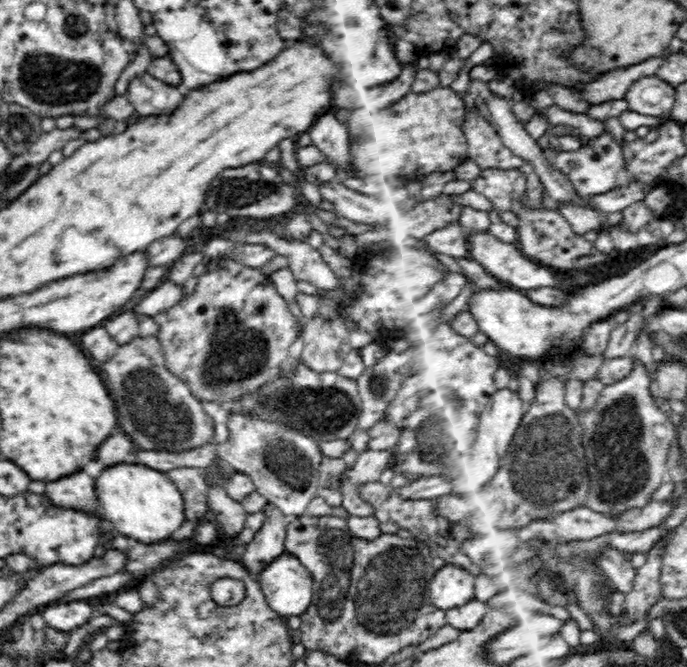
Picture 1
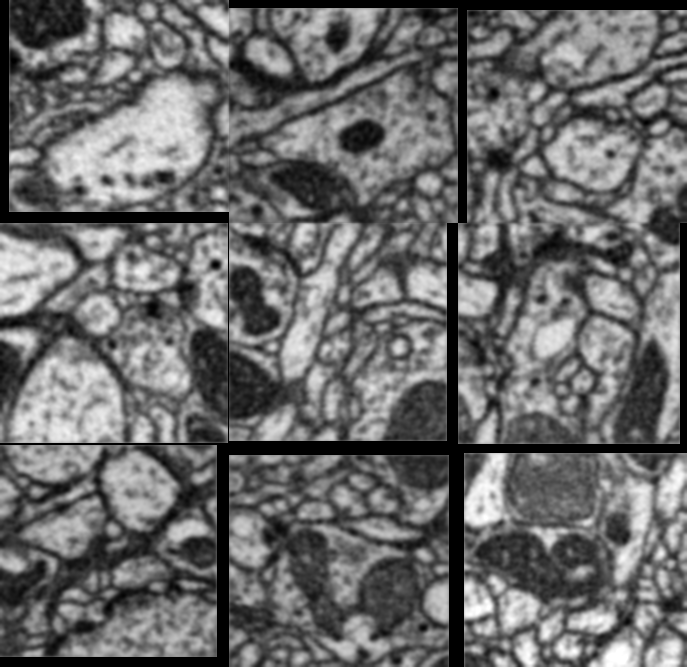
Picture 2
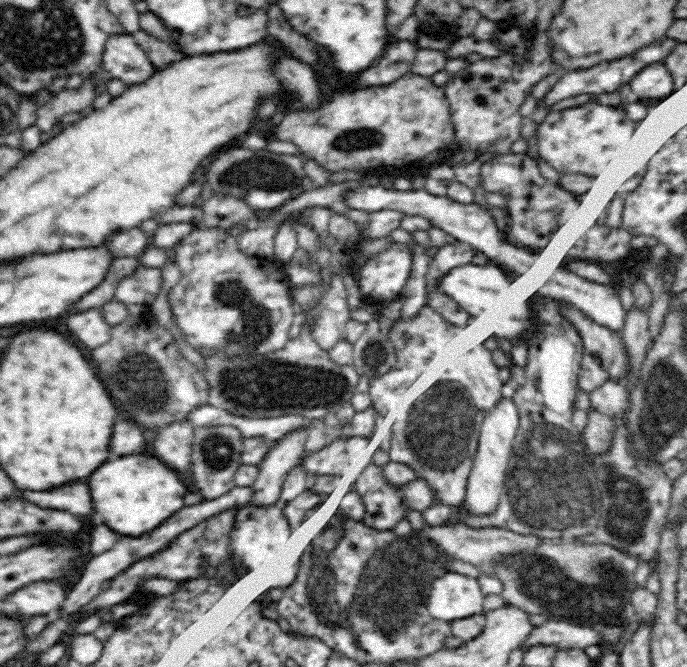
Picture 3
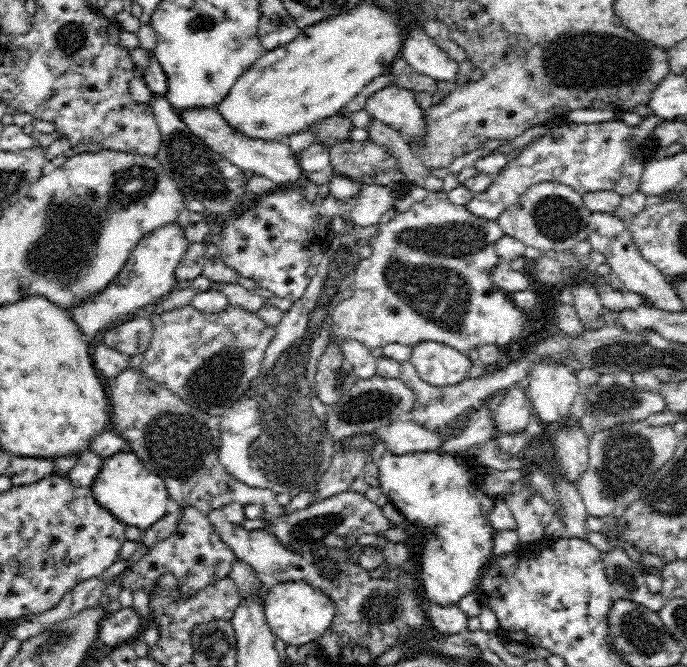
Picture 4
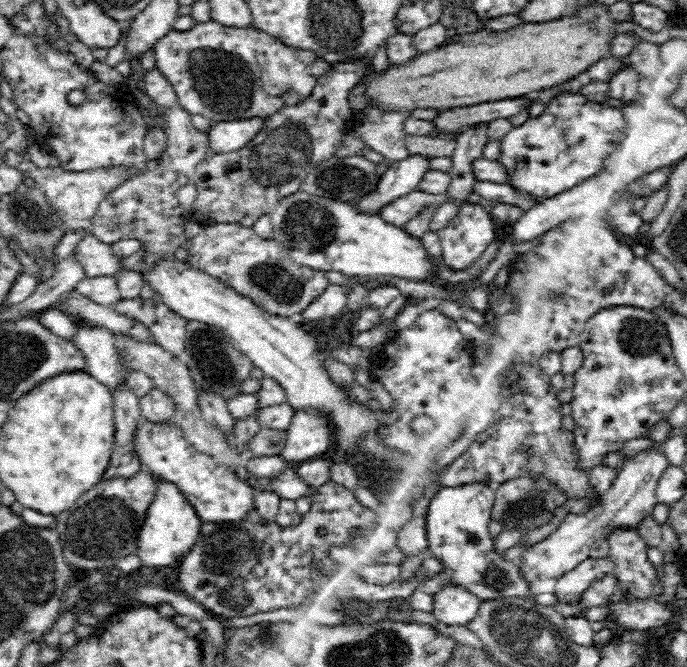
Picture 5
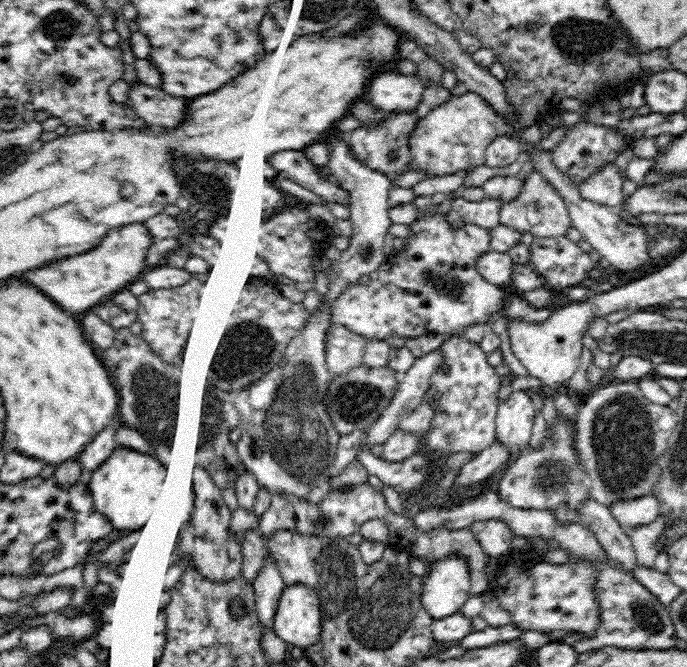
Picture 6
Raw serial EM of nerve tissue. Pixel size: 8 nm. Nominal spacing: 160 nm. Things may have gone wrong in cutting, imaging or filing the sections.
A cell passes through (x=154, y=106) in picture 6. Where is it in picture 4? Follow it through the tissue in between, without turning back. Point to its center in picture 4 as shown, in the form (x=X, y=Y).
(x=275, y=161)

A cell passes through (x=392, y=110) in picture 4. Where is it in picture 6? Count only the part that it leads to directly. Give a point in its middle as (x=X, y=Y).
(x=392, y=91)

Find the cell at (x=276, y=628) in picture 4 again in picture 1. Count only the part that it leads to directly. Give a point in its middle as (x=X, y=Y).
(x=287, y=584)

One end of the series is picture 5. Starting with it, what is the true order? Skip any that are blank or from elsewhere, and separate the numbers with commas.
5, 2, 3, 1, 6, 4

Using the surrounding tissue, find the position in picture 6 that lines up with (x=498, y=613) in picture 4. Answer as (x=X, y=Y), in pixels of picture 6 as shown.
(x=498, y=615)

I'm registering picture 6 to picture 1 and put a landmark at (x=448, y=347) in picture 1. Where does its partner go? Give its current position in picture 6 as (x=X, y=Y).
(x=466, y=353)

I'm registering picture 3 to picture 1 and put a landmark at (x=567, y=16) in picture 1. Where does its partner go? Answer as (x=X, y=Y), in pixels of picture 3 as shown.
(x=573, y=2)

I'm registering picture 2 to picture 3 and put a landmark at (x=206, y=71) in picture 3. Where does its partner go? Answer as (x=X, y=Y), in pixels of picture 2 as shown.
(x=217, y=70)

